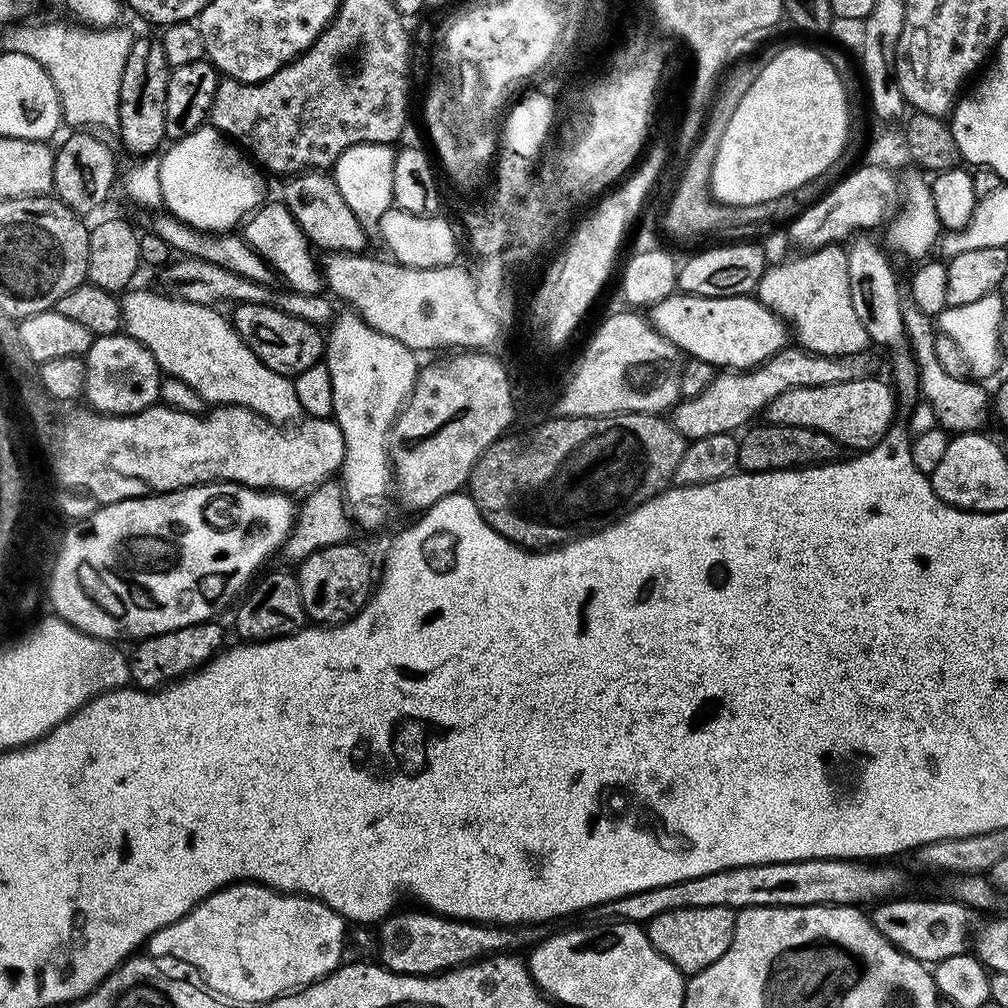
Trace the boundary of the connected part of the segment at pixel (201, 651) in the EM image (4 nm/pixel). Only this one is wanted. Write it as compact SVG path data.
M205 622L182 626L178 630L170 630L166 634L148 636L139 641L136 648L130 652L130 667L132 669L131 683L137 688L155 690L171 684L173 680L181 679L198 668L203 668L225 647L224 628L220 622Z

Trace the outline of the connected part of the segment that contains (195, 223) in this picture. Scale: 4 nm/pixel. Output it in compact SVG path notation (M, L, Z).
M216 128L194 130L194 134L169 143L163 152L159 157L163 207L183 224L200 232L228 234L265 203L265 173Z

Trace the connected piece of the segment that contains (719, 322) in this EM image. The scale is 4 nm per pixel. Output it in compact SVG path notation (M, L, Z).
M677 291L651 305L650 323L681 353L693 360L710 362L716 370L743 370L765 364L790 340L790 332L780 317L762 306L755 295L730 298L688 296Z

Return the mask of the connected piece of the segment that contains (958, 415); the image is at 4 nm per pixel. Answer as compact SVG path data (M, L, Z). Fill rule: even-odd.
M911 298L901 299L902 322L904 323L904 334L907 347L916 361L916 368L920 371L920 396L922 400L930 404L930 410L934 410L934 418L937 425L949 434L959 434L961 432L975 432L983 429L984 423L990 420L990 409L994 400L983 388L983 383L972 378L959 380L950 378L946 370L942 370L938 358L934 354L934 342L938 335L937 325L933 317L922 314L918 306L914 306Z

